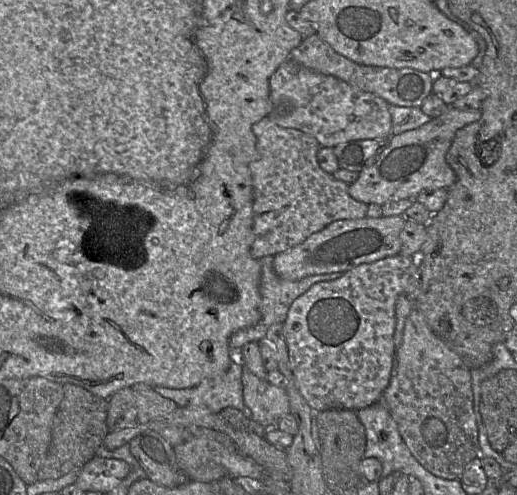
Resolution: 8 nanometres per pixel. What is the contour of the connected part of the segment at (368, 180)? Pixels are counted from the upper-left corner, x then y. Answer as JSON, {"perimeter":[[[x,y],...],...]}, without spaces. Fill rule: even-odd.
{"perimeter":[[[449,106],[444,113],[419,128],[390,136],[374,160],[358,172],[357,180],[349,184],[349,195],[368,205],[383,205],[401,199],[415,199],[424,191],[450,188],[456,175],[446,162],[447,151],[456,132],[480,117],[480,109],[464,111]]]}

